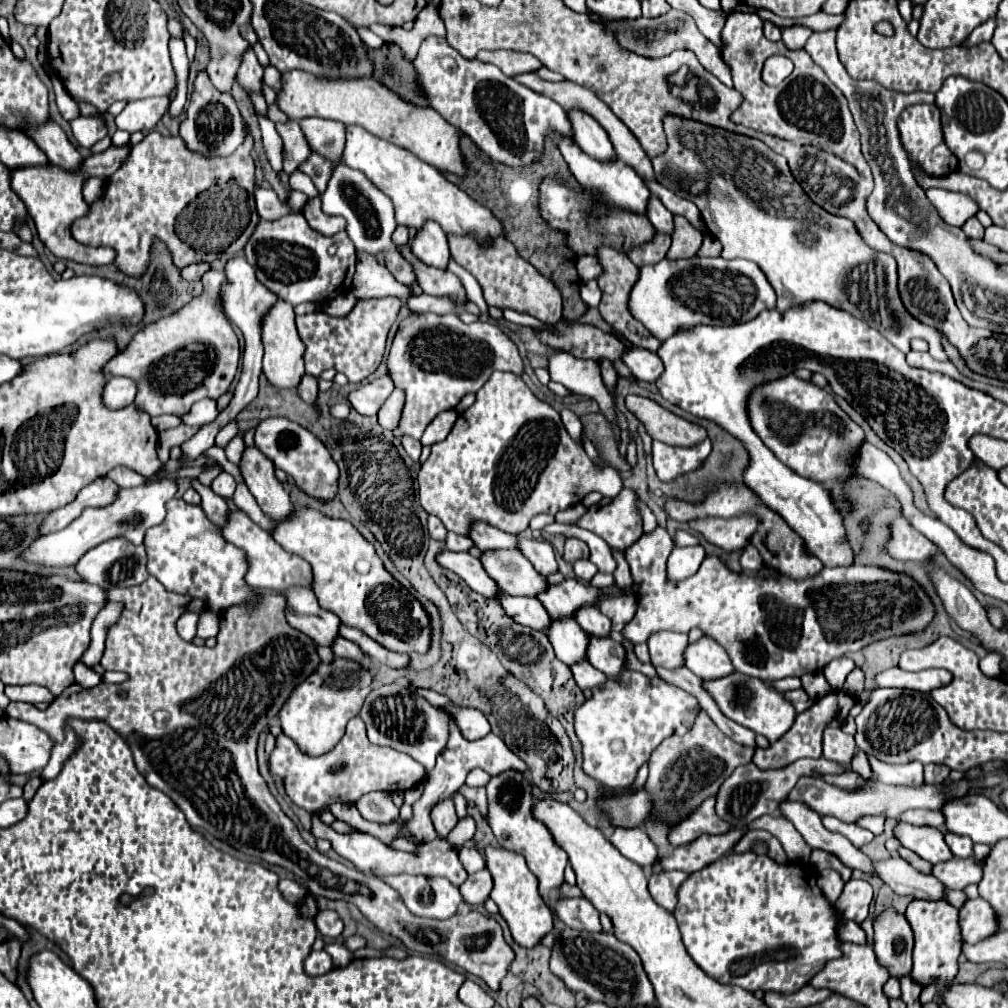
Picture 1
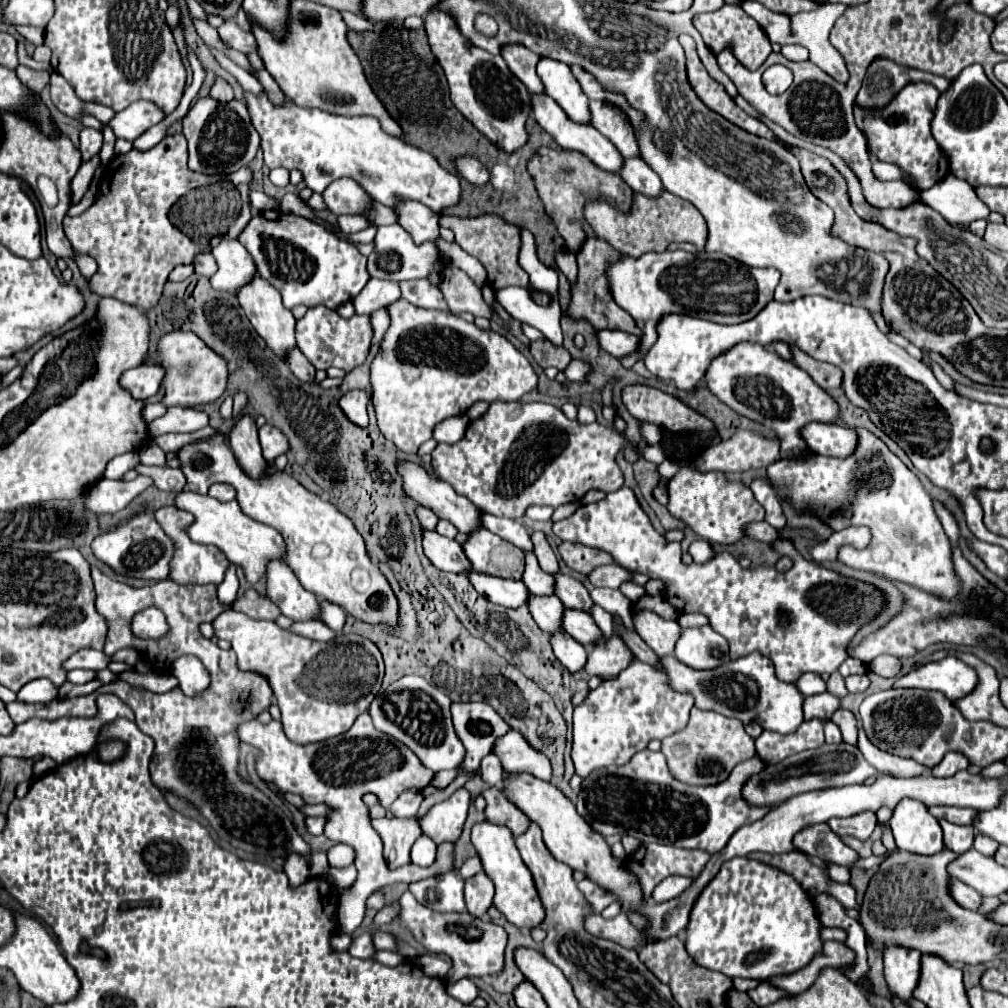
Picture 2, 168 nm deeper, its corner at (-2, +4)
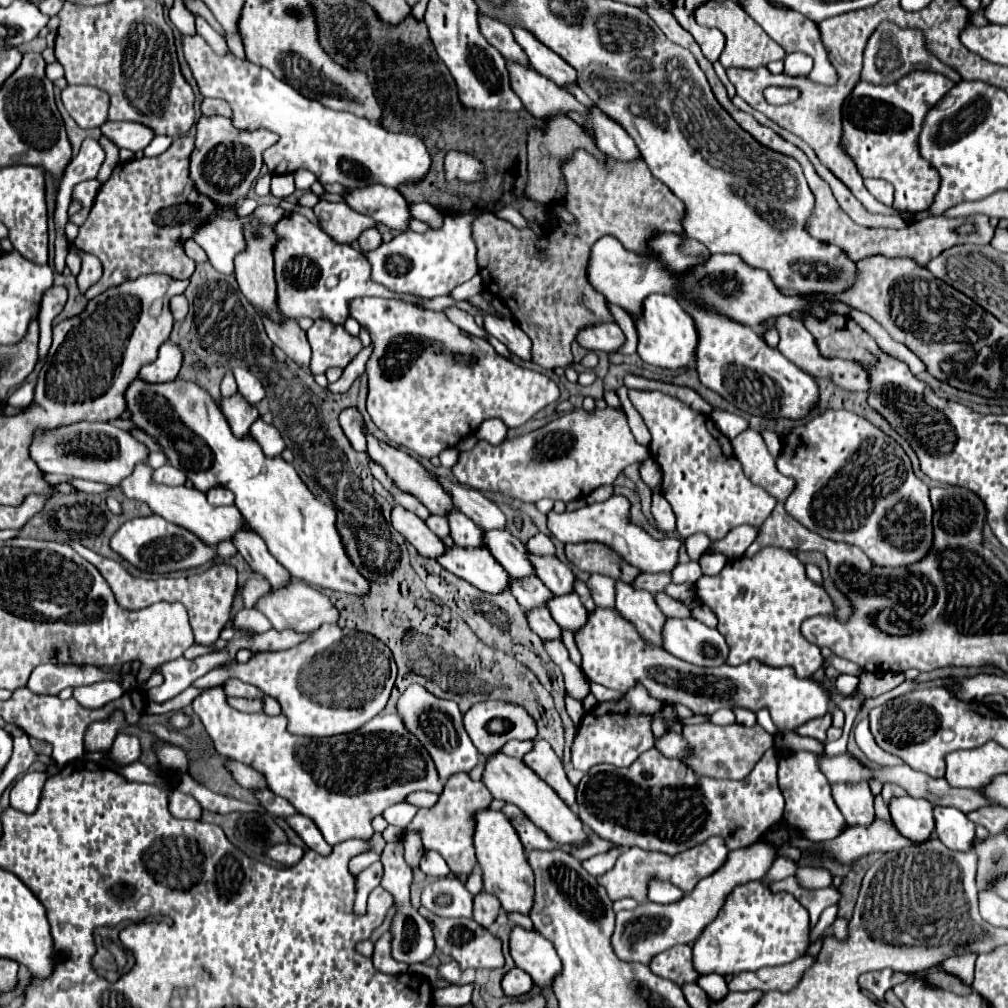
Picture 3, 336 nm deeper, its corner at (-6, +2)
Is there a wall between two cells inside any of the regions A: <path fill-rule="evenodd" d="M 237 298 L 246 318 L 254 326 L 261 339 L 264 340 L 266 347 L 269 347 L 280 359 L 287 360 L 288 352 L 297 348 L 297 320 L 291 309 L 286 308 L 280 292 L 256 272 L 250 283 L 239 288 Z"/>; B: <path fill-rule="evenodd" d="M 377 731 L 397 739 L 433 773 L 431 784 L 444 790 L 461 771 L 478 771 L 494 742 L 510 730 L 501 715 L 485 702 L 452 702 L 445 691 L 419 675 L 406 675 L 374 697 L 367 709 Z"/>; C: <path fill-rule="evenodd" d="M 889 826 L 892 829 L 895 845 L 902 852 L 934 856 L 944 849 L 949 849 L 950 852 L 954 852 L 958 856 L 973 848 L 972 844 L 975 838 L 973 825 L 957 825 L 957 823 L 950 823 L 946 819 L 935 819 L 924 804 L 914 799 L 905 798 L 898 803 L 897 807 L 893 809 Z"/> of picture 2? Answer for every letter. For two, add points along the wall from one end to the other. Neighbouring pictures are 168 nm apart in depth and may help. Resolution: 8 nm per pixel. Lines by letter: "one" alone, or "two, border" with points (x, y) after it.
A: one
B: two, border (453, 702), (450, 717), (465, 750), (464, 757), (456, 767), (442, 769), (435, 774)
C: two, border (939, 819), (938, 823), (942, 830), (942, 840), (945, 848)

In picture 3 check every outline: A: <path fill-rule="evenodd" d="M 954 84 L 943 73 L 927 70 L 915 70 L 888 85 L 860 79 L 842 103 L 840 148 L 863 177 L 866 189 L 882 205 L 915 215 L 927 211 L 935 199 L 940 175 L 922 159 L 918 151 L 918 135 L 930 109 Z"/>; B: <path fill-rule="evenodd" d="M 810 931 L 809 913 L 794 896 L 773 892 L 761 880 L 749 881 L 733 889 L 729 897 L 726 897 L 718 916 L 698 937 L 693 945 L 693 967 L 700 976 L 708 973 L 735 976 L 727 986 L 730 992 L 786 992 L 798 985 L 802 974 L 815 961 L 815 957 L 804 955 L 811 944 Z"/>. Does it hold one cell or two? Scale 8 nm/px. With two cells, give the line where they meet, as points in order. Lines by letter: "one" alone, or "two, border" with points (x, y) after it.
A: two, border (863, 179), (867, 177), (881, 178), (889, 182), (894, 191), (893, 206)
B: two, border (804, 956), (799, 956), (788, 963), (777, 964), (773, 967), (739, 972), (735, 976)

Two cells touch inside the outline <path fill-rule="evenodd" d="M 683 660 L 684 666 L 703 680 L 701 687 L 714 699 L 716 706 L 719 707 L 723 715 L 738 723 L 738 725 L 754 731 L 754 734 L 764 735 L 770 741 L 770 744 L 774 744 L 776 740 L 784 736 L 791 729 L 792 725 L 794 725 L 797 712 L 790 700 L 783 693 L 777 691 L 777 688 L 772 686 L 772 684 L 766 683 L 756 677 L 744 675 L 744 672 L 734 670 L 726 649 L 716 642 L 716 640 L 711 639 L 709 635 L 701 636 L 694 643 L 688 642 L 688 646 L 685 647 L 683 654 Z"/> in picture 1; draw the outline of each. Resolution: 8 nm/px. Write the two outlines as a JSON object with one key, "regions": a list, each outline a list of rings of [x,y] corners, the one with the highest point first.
{"regions":[[[[709,635],[696,642],[688,642],[683,654],[684,666],[702,680],[717,679],[730,675],[734,667],[728,652]]],[[[734,670],[730,675],[703,680],[701,687],[714,699],[723,715],[738,725],[754,731],[754,734],[764,735],[770,744],[774,744],[794,725],[797,712],[790,700],[777,691],[775,686],[762,679]]]]}

